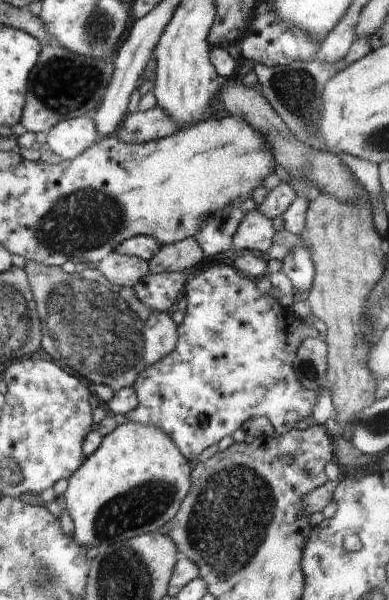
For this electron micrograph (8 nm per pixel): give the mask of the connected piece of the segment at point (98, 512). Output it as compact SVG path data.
M123 423L107 435L95 453L74 475L65 491L65 505L73 520L73 539L79 547L91 549L121 543L133 537L158 533L179 511L185 495L189 492L192 463L187 462L175 443L159 427L143 423Z

